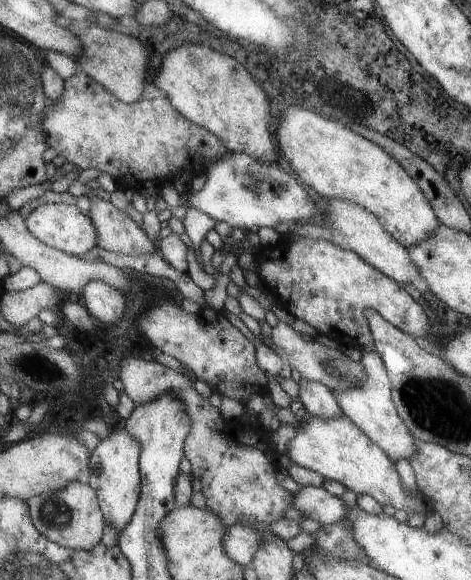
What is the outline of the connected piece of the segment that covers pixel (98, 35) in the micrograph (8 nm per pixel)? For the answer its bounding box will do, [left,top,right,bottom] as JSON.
[57,16,149,104]

